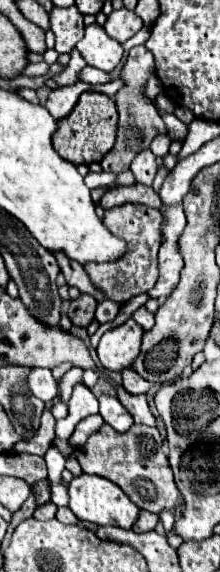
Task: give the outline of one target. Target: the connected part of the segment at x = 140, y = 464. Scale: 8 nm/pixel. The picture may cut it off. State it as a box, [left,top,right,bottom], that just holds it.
[54,424,182,514]

